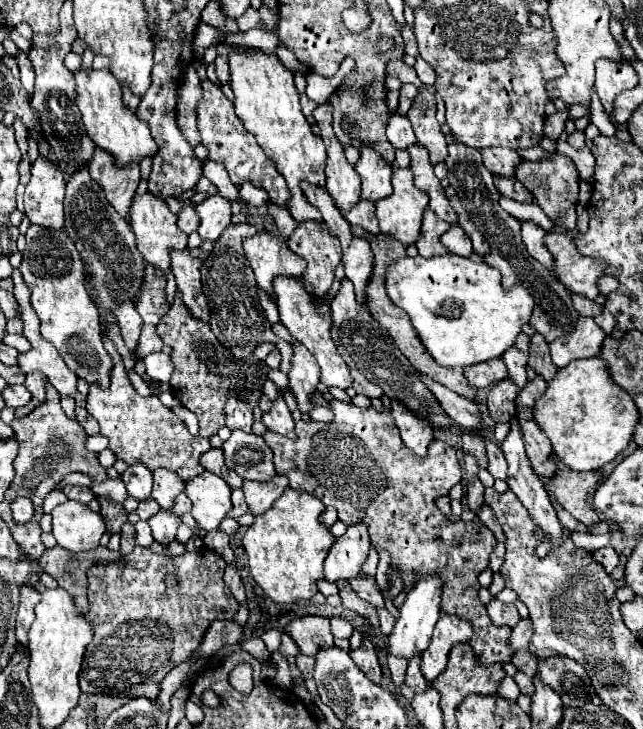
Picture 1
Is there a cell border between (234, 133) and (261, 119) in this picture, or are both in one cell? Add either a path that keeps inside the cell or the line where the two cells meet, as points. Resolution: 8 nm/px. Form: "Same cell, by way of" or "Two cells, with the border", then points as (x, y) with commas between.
Two cells, with the border (234, 102), (235, 112), (242, 120), (245, 128), (251, 133), (251, 136), (255, 137), (259, 148), (262, 148), (262, 151), (274, 161), (279, 172)

